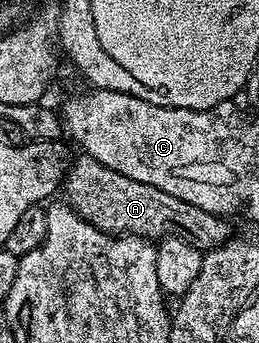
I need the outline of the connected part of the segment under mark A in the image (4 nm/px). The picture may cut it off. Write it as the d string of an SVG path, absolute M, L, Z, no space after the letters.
M78 156L64 179L65 205L73 208L88 224L100 228L105 234L133 236L147 240L179 238L188 240L192 248L200 251L215 250L231 241L230 226L225 217L204 212L196 204L188 204L177 196L168 196L152 184L140 184L128 176L120 176L112 168L100 164L94 158Z

